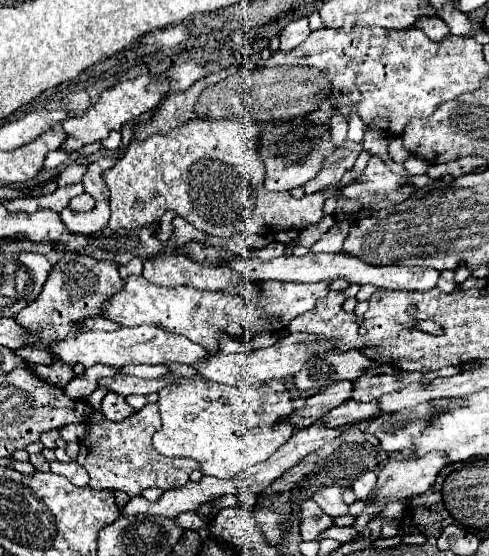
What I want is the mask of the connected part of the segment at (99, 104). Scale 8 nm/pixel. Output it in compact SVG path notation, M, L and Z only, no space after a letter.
M151 74L151 76L139 76L139 78L127 80L127 82L119 82L117 86L105 90L105 92L101 94L101 98L99 98L83 116L65 120L65 122L61 124L63 130L67 132L67 140L63 142L61 150L67 152L67 154L73 154L73 152L79 152L85 144L103 140L111 130L121 130L121 126L123 126L127 120L133 120L133 118L137 118L139 114L157 108L159 102L165 98L165 92L167 92L167 84L155 82L155 76L153 76L153 74Z

